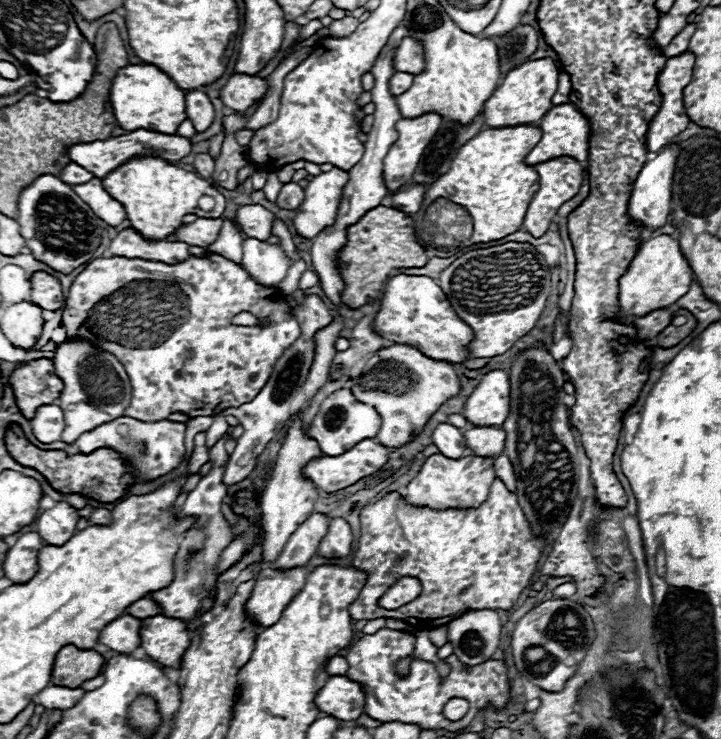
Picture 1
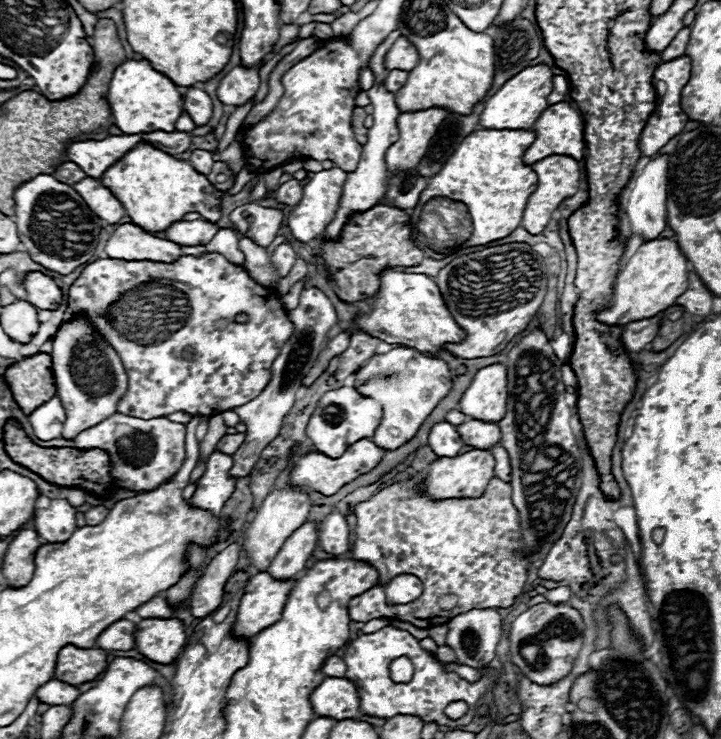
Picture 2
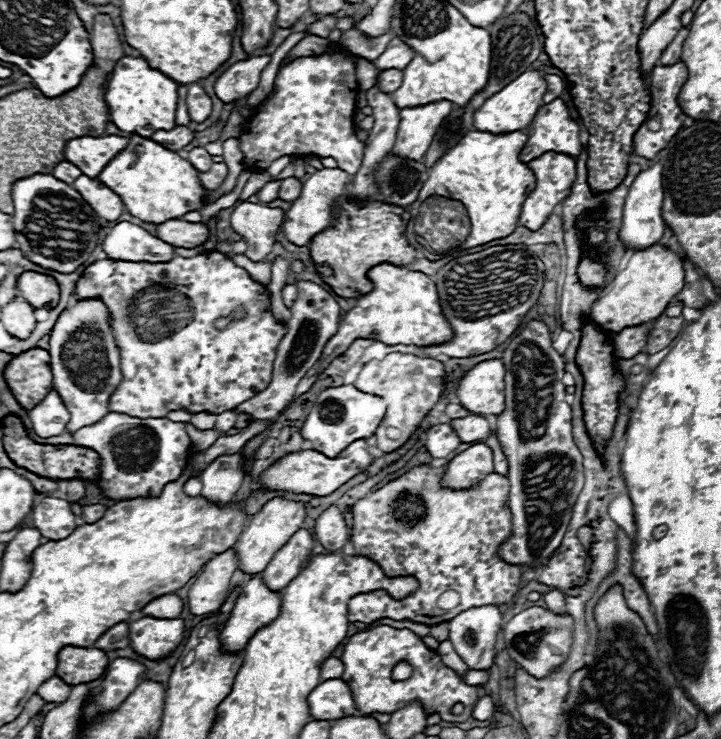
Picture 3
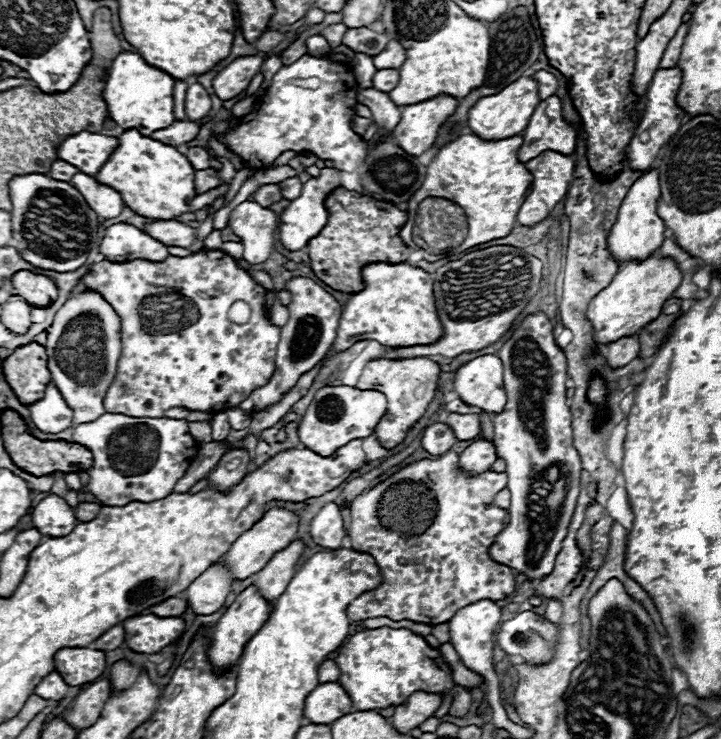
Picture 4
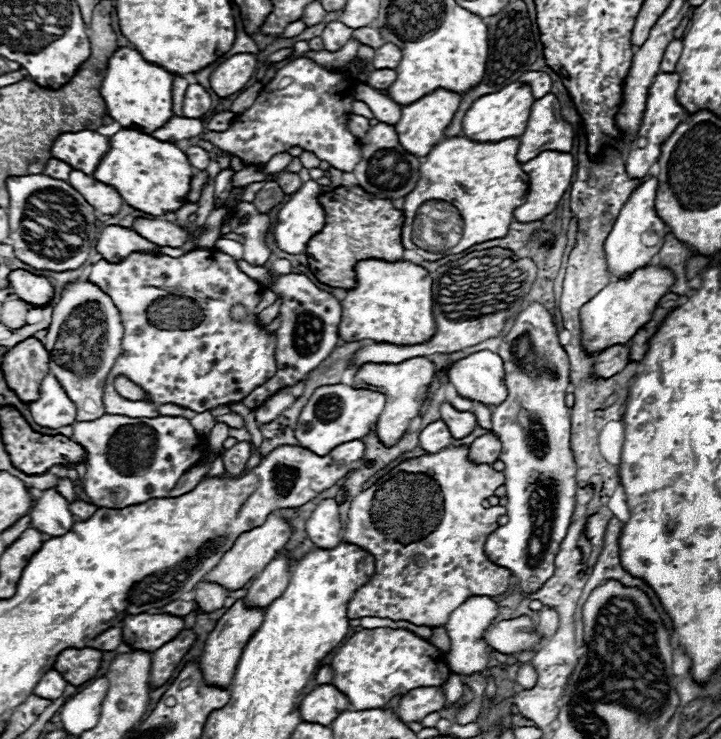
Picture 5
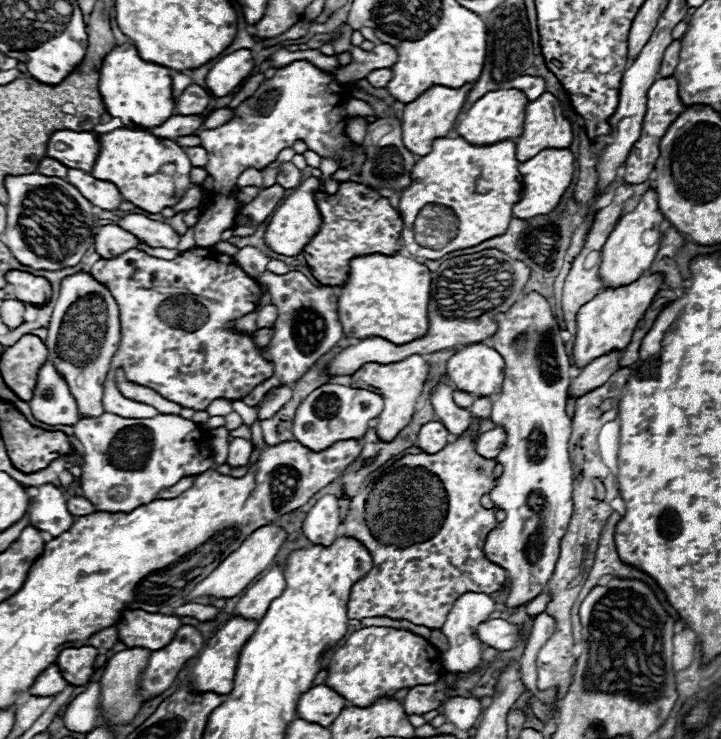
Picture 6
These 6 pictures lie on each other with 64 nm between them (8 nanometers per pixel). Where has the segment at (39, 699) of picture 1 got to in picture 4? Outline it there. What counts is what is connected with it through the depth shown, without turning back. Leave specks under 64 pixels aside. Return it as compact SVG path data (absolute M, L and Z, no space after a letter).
M52 672L48 674L48 678L44 678L38 686L36 686L36 694L40 694L40 698L44 700L62 700L68 696L68 690L70 686L62 680L62 676L58 672Z

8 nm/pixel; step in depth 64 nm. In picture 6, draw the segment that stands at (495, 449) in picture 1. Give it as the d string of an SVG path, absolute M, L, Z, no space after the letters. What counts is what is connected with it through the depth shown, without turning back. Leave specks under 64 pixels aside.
M446 384L440 386L438 392L432 396L432 406L434 406L434 412L440 418L440 422L444 422L444 426L448 426L448 432L454 436L464 434L474 422L474 416L470 414L470 410L458 408L454 404L452 390Z

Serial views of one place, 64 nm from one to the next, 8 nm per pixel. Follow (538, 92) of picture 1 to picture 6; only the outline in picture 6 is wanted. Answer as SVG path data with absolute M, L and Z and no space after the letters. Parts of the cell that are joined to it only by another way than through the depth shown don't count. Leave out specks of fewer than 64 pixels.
M516 88L488 92L480 100L476 100L468 112L464 112L458 118L456 132L464 140L468 140L472 144L478 144L478 146L496 144L496 142L506 140L506 138L516 138L524 130L524 118L526 118L526 106L528 106L528 102L530 100L526 98L526 94L522 90L516 90Z

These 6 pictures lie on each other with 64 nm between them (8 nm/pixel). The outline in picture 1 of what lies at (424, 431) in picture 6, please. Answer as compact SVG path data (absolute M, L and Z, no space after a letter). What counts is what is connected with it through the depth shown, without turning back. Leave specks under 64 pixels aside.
M438 424L432 434L432 442L448 458L460 458L462 452L468 448L460 428L456 428L452 424Z

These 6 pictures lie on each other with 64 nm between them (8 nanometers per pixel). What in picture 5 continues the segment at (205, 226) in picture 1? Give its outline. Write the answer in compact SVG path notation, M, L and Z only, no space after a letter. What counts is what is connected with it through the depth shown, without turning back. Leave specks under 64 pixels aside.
M138 218L132 226L132 230L136 230L140 236L148 238L150 242L158 244L158 246L172 246L172 248L180 248L186 240L188 240L188 230L174 224L174 222L166 222L160 218L154 220L146 220L146 218Z

